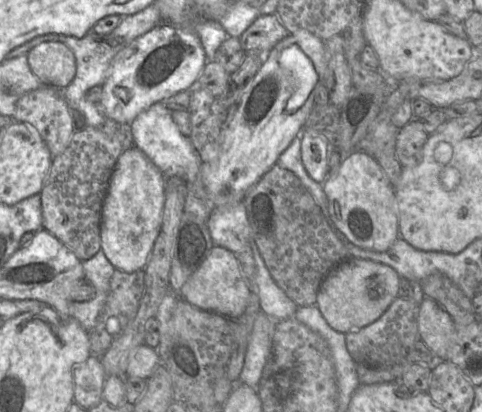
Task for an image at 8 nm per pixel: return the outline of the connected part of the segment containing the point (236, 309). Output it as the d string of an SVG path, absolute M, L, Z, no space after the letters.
M214 246L182 286L181 297L199 309L219 313L230 319L240 317L248 305L250 290L242 276L236 254L224 247Z

